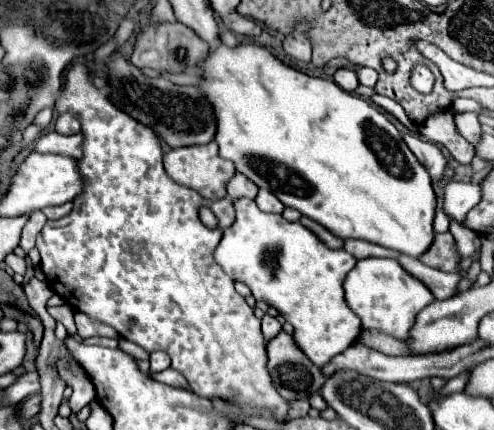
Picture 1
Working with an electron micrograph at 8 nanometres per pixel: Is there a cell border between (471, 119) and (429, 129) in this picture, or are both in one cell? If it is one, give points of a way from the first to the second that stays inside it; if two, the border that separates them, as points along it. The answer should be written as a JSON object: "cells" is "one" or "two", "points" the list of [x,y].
{"cells":"two","points":[[455,116],[456,125],[458,131],[461,133],[461,136],[463,136],[463,138],[466,138],[471,143],[471,146],[474,149],[476,149]]}

